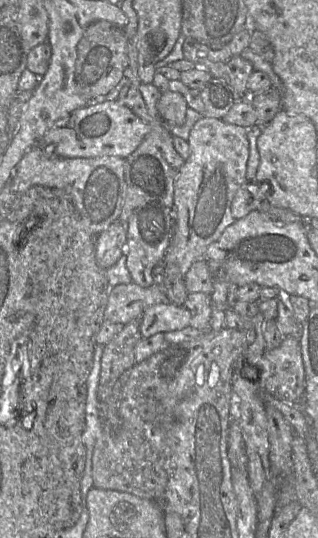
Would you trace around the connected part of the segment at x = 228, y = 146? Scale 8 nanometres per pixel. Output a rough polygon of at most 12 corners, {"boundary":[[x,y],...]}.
{"boundary":[[203,116],[174,183],[183,276],[236,221],[248,129]]}

